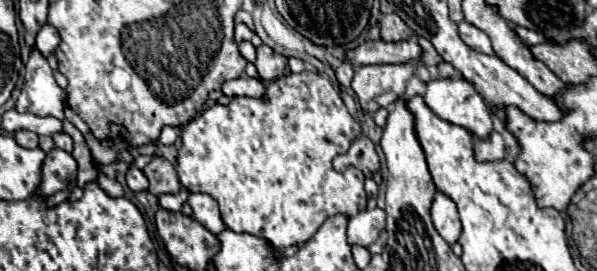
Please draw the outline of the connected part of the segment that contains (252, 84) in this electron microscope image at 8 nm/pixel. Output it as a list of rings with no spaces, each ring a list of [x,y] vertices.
[[[238,77],[234,81],[226,81],[226,85],[222,85],[222,93],[226,97],[256,97],[256,99],[266,99],[266,85],[256,79],[256,77]]]

